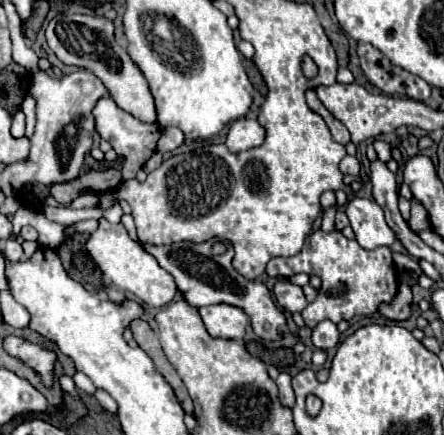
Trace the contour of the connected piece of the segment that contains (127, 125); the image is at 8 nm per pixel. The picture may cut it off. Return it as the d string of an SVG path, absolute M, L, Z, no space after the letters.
M103 97L99 103L97 103L97 109L93 111L93 115L97 117L97 131L99 135L111 143L111 147L115 149L115 153L119 157L125 157L125 163L123 163L123 179L135 179L137 171L145 165L145 161L155 153L157 149L157 141L161 137L161 129L159 125L147 125L139 119L135 119L131 113L123 111L121 107L117 107L117 103L111 99L111 97Z

